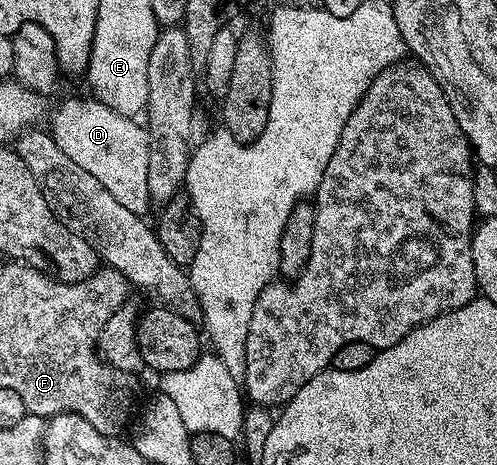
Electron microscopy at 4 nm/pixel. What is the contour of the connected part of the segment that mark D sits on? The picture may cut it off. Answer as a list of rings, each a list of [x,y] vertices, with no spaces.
[[[93,97],[66,100],[54,115],[50,132],[58,147],[78,167],[85,168],[98,179],[122,207],[143,216],[151,199],[148,189],[149,139],[147,128],[135,118],[120,112]]]

